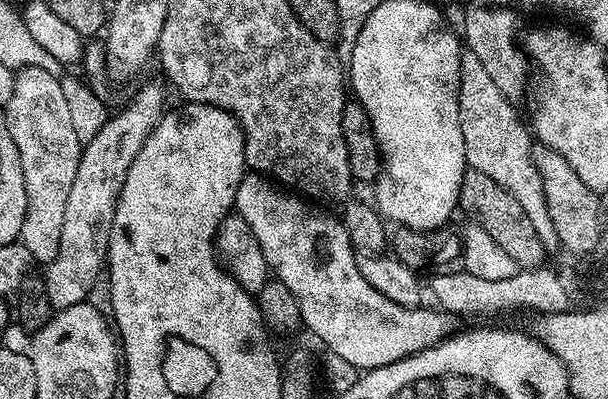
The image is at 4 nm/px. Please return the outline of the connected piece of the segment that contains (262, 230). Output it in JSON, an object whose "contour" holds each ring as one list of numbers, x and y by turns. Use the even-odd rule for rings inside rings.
{"contour":[[245,173,238,184,234,210,242,216,242,220,246,220,246,224,250,224,258,244,262,244,262,256,266,256,269,271,279,282,286,284,290,292,294,292,303,329,308,329,325,346,323,349,327,353,337,354,342,360,346,360,346,364,356,367,357,371,367,372,382,368,386,364,394,364,423,350,429,350,444,339,451,338,457,329,457,319,439,308,424,310,423,305,403,306,382,296,382,292,378,292,378,288,370,285,368,278,358,272,358,254,343,221,339,217,331,218,330,215,323,214,320,211,323,209,309,204,303,197,285,192,265,175]]}

